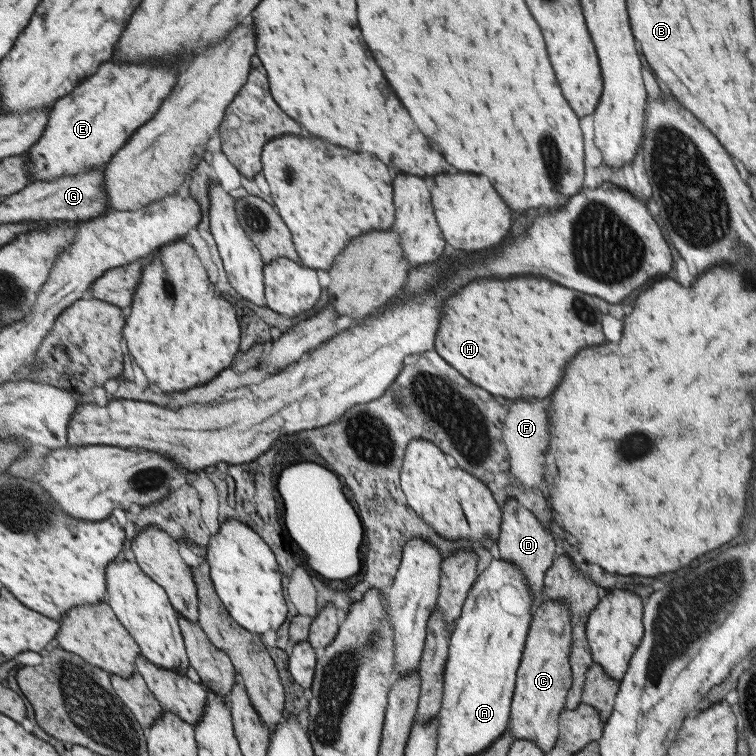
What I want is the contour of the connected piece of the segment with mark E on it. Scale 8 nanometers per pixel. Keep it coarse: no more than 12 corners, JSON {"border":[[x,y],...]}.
{"border":[[109,60],[50,110],[31,181],[105,167],[177,66]]}

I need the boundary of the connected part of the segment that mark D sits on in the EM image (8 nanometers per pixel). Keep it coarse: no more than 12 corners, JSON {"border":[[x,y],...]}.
{"border":[[517,499],[504,506],[499,559],[541,603],[555,540]]}

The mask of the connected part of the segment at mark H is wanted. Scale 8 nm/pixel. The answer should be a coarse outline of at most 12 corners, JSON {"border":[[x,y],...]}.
{"border":[[535,276],[475,280],[433,349],[503,398],[545,398],[607,304]]}

